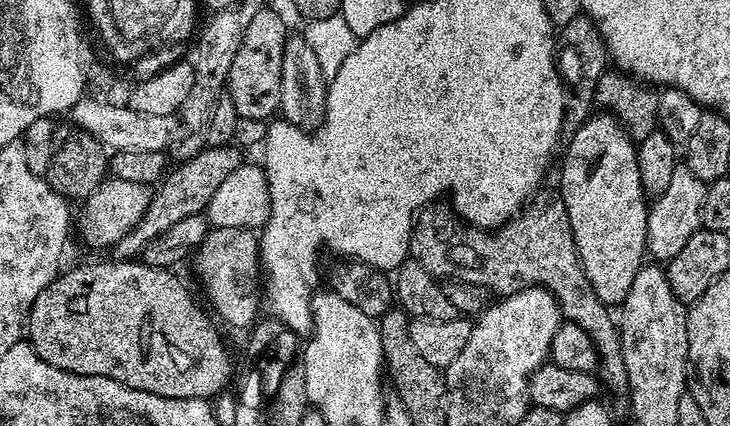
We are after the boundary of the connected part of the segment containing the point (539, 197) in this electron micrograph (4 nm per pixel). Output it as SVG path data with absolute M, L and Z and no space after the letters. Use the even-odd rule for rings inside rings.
M541 191L529 199L519 216L508 221L508 232L504 232L504 236L482 240L477 245L484 256L486 278L490 284L496 284L496 294L505 297L527 288L545 288L556 299L561 317L567 323L577 324L582 326L582 330L586 330L586 334L592 339L596 347L598 379L601 385L606 389L606 392L609 392L616 399L618 407L627 409L630 401L628 399L626 362L620 349L620 329L613 313L612 316L608 313L611 312L609 305L603 304L598 298L598 294L594 294L594 286L590 286L590 278L586 278L586 274L582 270L582 262L576 253L574 234L570 230L570 218L566 214L563 198L555 191Z

